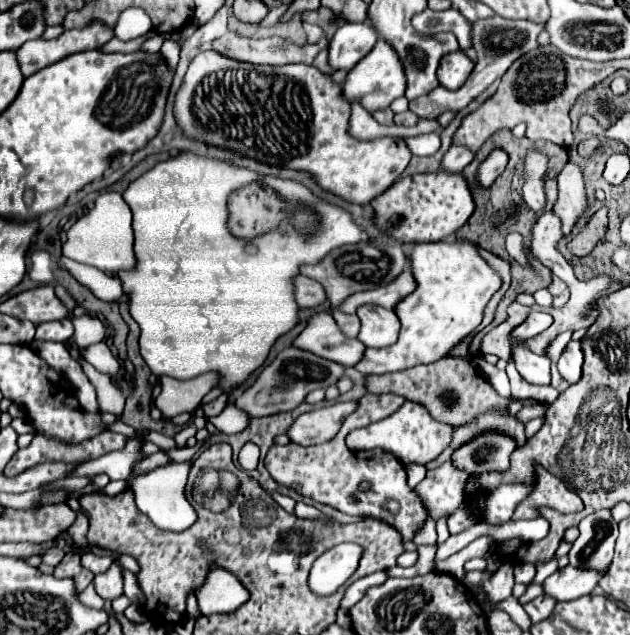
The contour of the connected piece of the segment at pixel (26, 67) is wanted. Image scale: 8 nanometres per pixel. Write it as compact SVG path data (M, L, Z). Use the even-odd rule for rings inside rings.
M92 20L84 28L64 30L54 40L30 40L16 52L20 70L24 76L32 76L40 68L50 66L60 58L66 58L70 54L84 52L84 50L102 48L112 36L114 36L114 30L110 26L106 26L100 20Z

